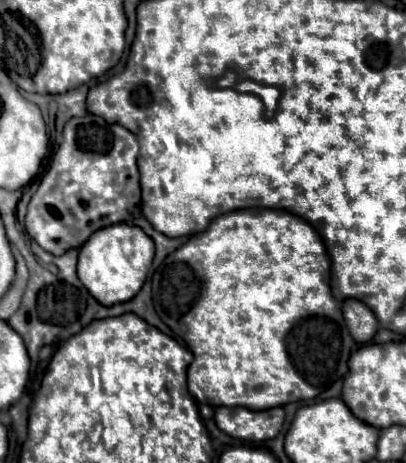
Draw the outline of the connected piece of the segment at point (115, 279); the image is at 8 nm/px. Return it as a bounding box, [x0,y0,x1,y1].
[77,223,153,307]

